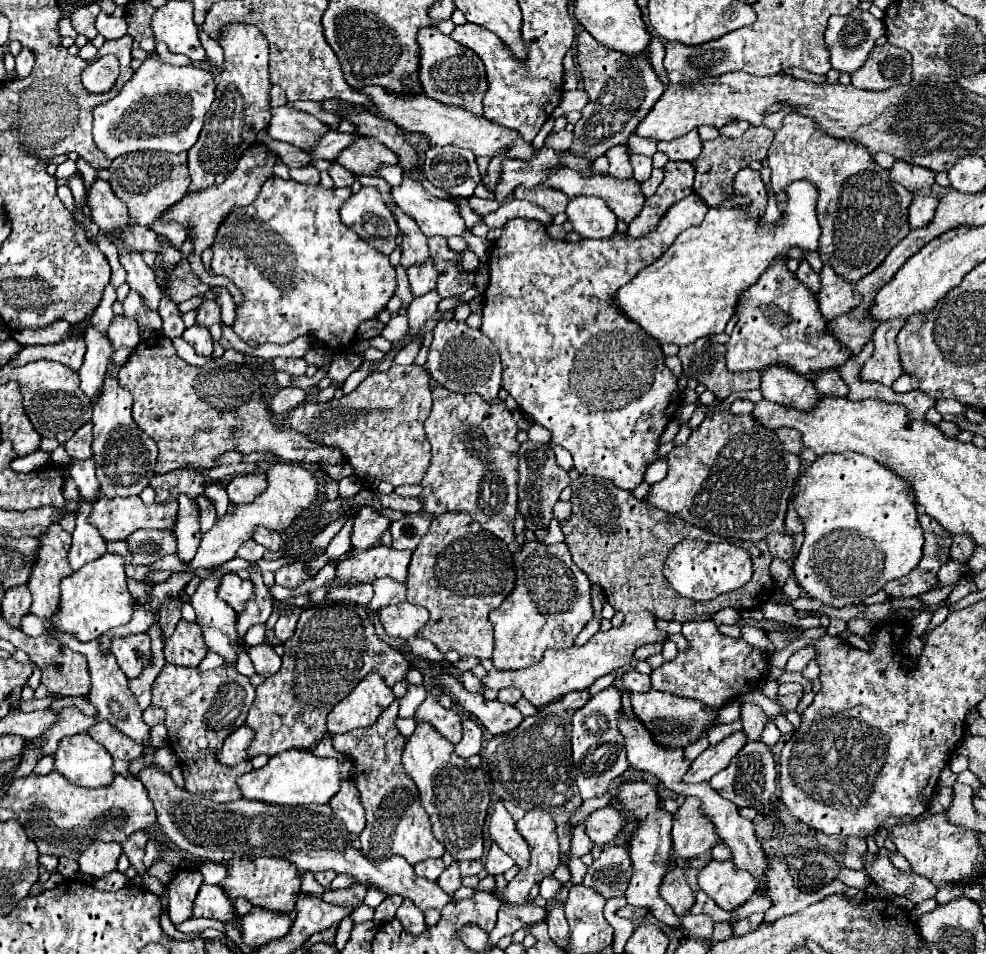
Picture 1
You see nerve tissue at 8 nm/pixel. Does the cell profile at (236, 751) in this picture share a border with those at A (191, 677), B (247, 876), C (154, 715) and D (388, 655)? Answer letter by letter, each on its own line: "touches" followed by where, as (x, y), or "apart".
A: touches (222, 746)
B: apart
C: apart
D: touches (252, 740)

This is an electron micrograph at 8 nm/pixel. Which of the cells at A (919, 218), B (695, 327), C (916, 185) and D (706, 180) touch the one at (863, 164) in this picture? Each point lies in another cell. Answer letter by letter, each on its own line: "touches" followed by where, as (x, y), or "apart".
A: touches (907, 213)
B: touches (816, 204)
C: touches (899, 183)
D: touches (767, 149)

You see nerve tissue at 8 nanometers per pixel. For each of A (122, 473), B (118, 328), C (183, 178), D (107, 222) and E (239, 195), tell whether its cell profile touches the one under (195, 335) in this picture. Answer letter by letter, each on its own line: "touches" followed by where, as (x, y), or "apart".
A: apart
B: apart
C: apart
D: apart
E: apart

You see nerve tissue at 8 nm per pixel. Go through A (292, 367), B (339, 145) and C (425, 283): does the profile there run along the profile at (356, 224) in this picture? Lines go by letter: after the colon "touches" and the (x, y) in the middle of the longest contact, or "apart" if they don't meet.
A: apart
B: apart
C: apart

